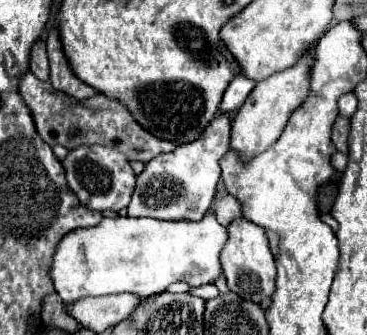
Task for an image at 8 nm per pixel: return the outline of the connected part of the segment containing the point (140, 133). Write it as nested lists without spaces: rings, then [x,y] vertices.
[[[33,74],[23,76],[21,80],[21,96],[33,110],[33,120],[37,124],[39,136],[49,144],[49,146],[65,146],[67,150],[79,148],[79,146],[113,146],[127,160],[139,160],[139,162],[149,162],[155,156],[163,152],[171,152],[175,148],[173,142],[165,142],[149,134],[145,128],[137,124],[137,120],[129,114],[129,110],[117,102],[109,100],[103,94],[95,94],[87,100],[77,100],[65,92],[55,90],[49,82],[37,80]]]

